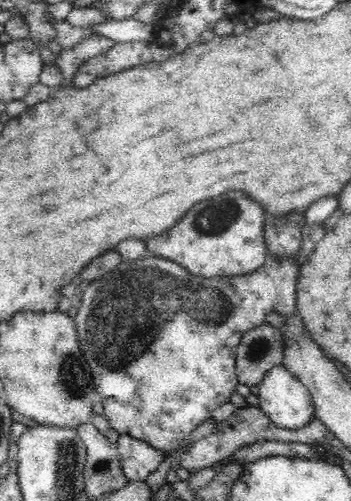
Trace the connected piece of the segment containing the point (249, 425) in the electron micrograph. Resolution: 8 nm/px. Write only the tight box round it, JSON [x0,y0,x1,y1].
[178,405,335,474]

